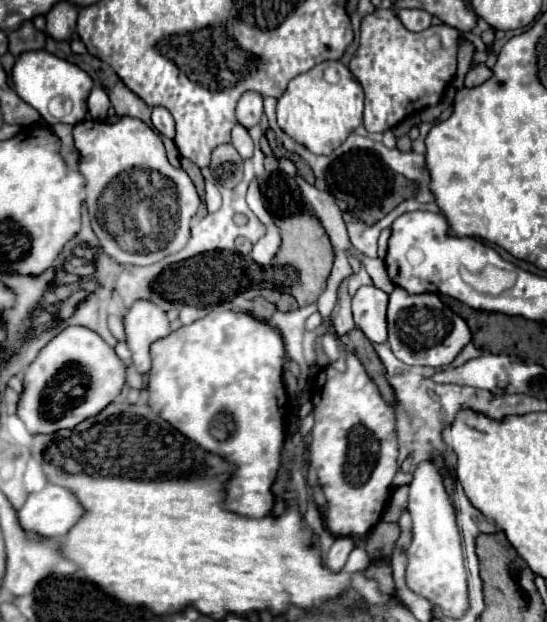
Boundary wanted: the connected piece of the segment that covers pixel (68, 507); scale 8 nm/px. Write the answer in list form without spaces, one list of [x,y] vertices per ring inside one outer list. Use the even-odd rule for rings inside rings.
[[[46,485],[40,493],[32,493],[16,515],[24,531],[60,539],[80,519],[82,507],[68,489]]]

